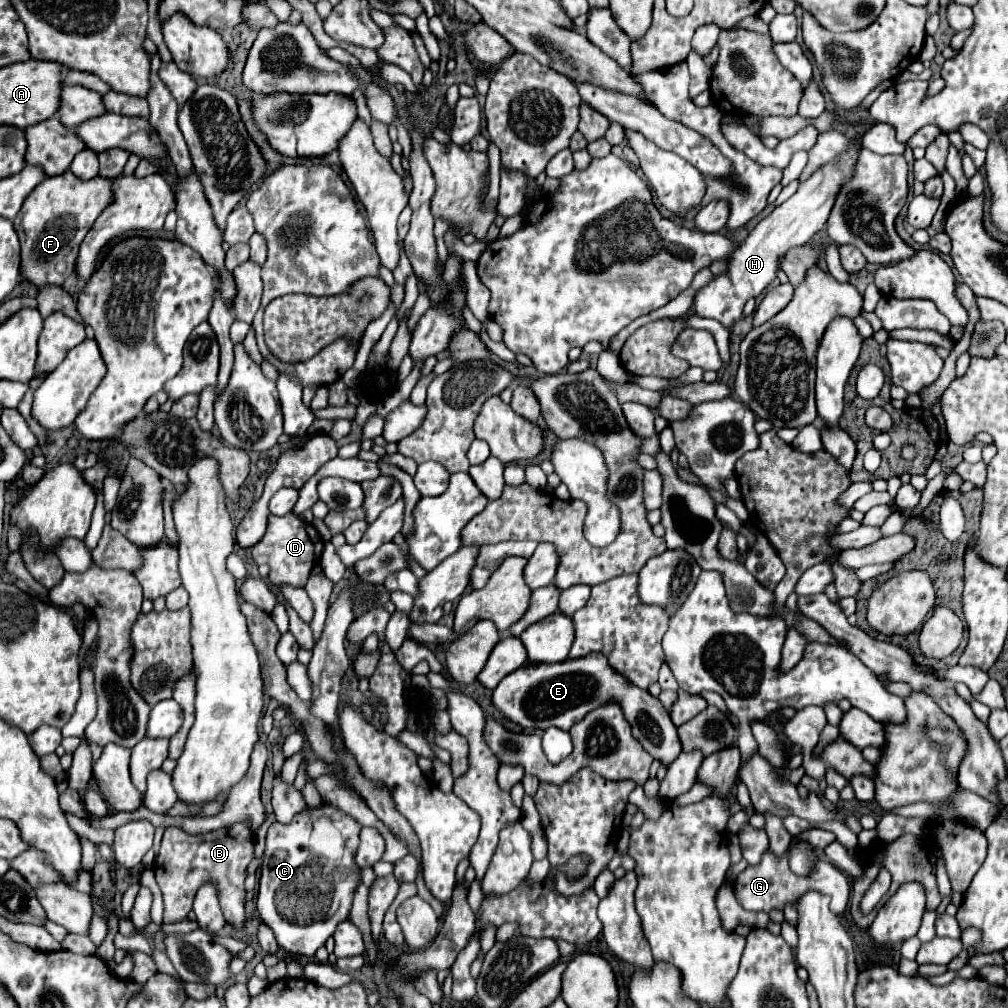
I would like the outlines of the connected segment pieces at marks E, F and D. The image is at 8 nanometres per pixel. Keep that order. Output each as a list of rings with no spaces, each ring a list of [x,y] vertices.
[[[588,654],[584,658],[542,666],[526,664],[508,674],[492,692],[492,704],[502,712],[504,718],[520,724],[522,728],[540,730],[546,730],[550,726],[570,730],[578,718],[584,718],[590,710],[610,700],[620,704],[636,740],[646,748],[648,754],[662,760],[664,764],[670,764],[678,758],[682,746],[676,734],[676,726],[672,724],[670,714],[664,710],[660,700],[650,692],[632,686],[626,678],[614,672],[602,654]]]
[[[70,170],[60,176],[52,176],[42,180],[32,194],[22,204],[22,218],[20,218],[20,274],[24,282],[32,286],[62,286],[66,278],[74,272],[74,262],[78,258],[78,246],[92,228],[94,220],[100,212],[112,202],[110,180],[106,178],[92,178],[84,182],[74,178]]]
[[[290,512],[286,516],[270,516],[264,538],[252,548],[252,560],[256,564],[270,566],[268,578],[274,586],[282,584],[282,582],[286,582],[290,586],[304,586],[310,570],[320,564],[322,550],[324,550],[324,540],[320,538],[318,530],[312,524],[304,522],[302,518],[298,518]]]

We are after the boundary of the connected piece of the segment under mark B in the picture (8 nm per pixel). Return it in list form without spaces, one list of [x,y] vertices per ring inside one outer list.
[[[234,824],[220,830],[212,830],[206,834],[188,834],[178,828],[168,828],[162,838],[160,852],[156,856],[156,882],[164,894],[164,924],[180,922],[192,910],[192,900],[198,888],[206,882],[218,888],[218,898],[226,920],[234,928],[244,928],[246,912],[244,912],[244,878],[246,868],[252,860],[254,840],[246,824]]]

